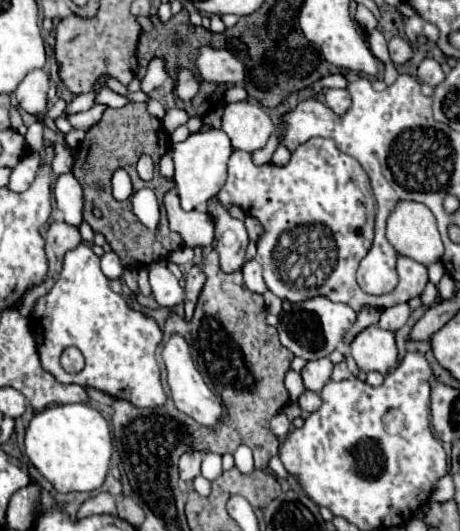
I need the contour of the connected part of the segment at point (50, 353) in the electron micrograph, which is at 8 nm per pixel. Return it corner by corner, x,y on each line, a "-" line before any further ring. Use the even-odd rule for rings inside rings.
81,243
77,249
73,249
65,255
59,281
53,285
53,289
45,297
41,297
37,301
33,315
29,317
29,325
31,325
33,337
37,341
37,351
39,351
43,369
49,371
51,375
55,375
55,379
59,383
77,383
77,385
93,387
93,389
109,393
115,399
127,399
135,407
161,407
167,401
167,395
161,385
159,365
155,359
157,345
161,343
161,337
163,337
161,329
157,327
157,323
151,317
147,317
139,311
133,311
131,307
127,307
127,303
121,295
111,291
109,279
103,275
101,267
99,267
99,257
91,251
91,247
87,243
-
67,347
79,347
79,351
85,357
85,369
77,375
65,373
59,365
59,357
61,357
63,349
67,349

